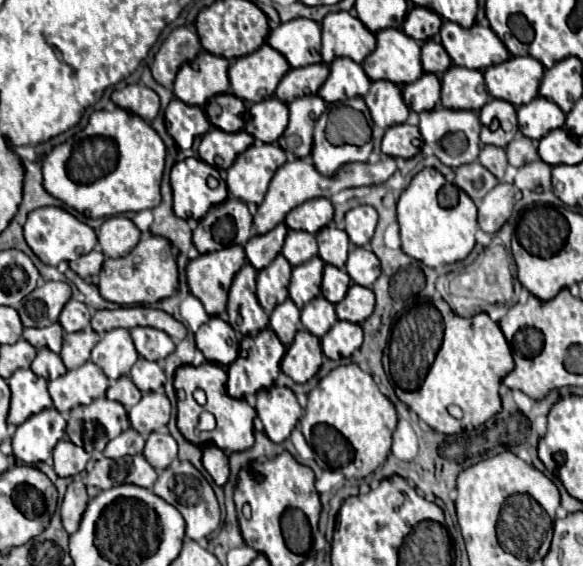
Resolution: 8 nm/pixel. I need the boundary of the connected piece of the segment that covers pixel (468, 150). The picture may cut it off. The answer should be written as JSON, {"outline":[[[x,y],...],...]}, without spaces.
{"outline":[[[437,107],[435,111],[427,111],[421,113],[421,123],[419,123],[419,131],[423,137],[423,123],[427,123],[427,145],[433,147],[435,157],[451,167],[457,169],[465,163],[473,163],[477,161],[477,155],[481,151],[481,141],[479,141],[479,131],[481,131],[481,123],[479,123],[479,115],[471,113],[471,111],[449,111],[443,107]]]}

